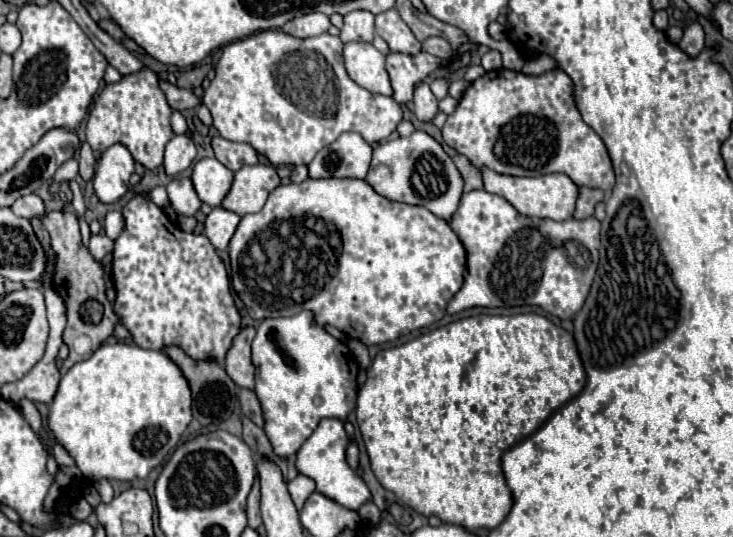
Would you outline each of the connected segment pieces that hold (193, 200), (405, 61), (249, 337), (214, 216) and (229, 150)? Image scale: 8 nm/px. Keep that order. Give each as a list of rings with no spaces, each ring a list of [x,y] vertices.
[[[173,178],[167,184],[171,206],[181,216],[195,216],[201,208],[201,200],[193,188],[193,182],[189,178]]]
[[[389,52],[385,56],[385,68],[389,72],[391,78],[391,86],[393,86],[393,98],[399,104],[409,104],[413,100],[413,90],[417,84],[423,82],[423,78],[445,66],[447,60],[435,58],[427,52],[419,52],[413,56],[409,54],[399,54],[399,52]]]
[[[243,328],[233,340],[233,348],[227,352],[225,370],[229,378],[241,386],[253,390],[255,384],[255,366],[251,360],[251,342],[255,336],[255,328]]]
[[[223,206],[213,208],[213,212],[205,220],[205,234],[217,250],[227,250],[229,240],[233,238],[241,216],[225,210]]]
[[[217,136],[213,138],[213,150],[215,158],[233,172],[237,172],[245,164],[257,164],[257,152],[249,144],[237,144]]]

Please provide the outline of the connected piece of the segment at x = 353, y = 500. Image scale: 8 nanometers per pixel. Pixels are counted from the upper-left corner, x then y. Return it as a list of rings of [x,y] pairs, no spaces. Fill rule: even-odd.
[[[337,418],[321,420],[317,430],[307,438],[307,442],[297,452],[297,470],[315,480],[317,492],[325,494],[327,498],[339,502],[345,508],[359,510],[365,502],[371,500],[371,492],[369,492],[367,484],[349,468],[349,464],[345,460],[347,442],[349,440],[347,440],[341,420],[337,420]]]

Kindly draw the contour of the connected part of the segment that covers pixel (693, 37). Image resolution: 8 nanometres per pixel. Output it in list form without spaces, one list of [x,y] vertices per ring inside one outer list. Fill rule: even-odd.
[[[693,22],[683,30],[683,38],[679,42],[679,48],[689,56],[697,56],[705,48],[705,32],[699,22]]]

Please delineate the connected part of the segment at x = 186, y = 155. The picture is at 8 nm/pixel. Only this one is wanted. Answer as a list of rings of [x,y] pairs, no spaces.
[[[185,134],[173,136],[165,146],[165,162],[163,162],[165,174],[167,176],[181,174],[193,164],[193,158],[195,158],[195,144],[191,142],[191,138]]]

